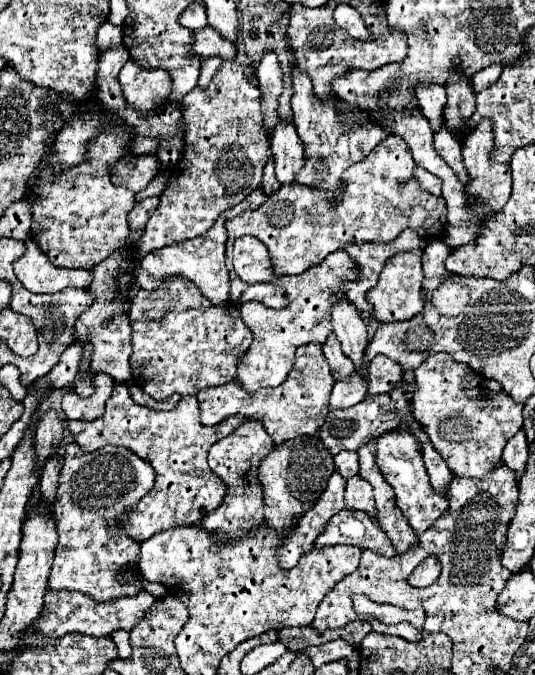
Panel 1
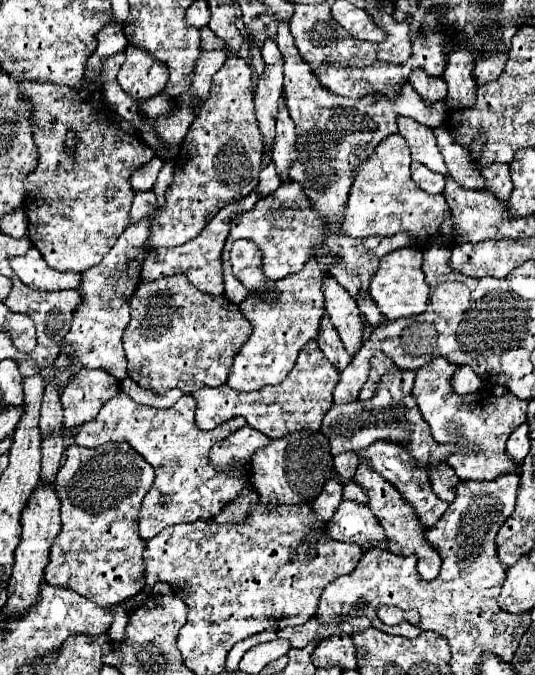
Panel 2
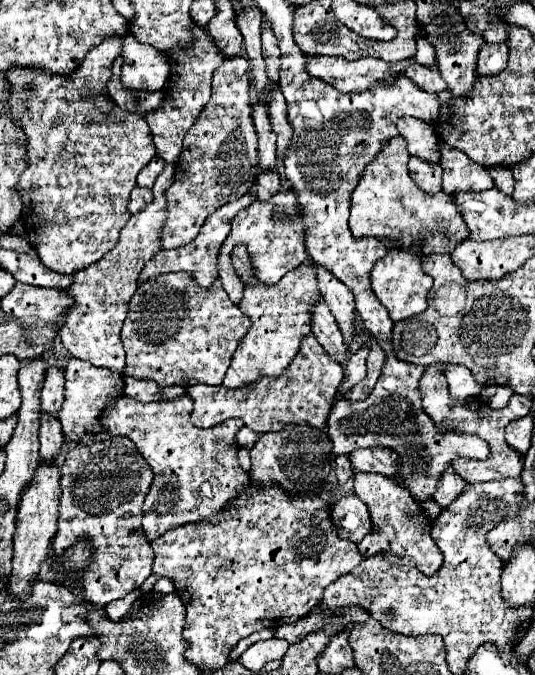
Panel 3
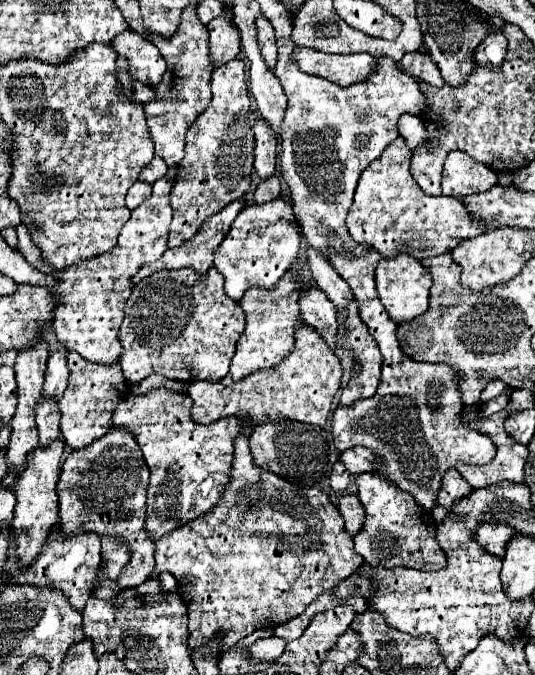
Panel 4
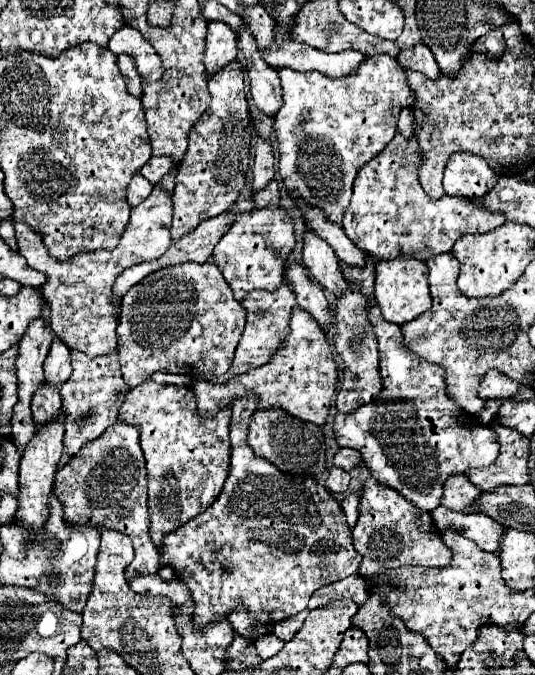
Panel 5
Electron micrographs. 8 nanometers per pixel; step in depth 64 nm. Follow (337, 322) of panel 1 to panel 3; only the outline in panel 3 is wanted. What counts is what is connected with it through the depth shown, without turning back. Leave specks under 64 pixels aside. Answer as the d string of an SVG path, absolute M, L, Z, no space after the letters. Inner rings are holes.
M316 264L316 278L318 278L318 288L320 294L324 298L324 302L328 302L328 306L332 308L332 314L342 330L344 342L350 344L352 336L356 334L356 310L354 310L354 296L350 292L350 288L346 284L342 284L330 270L326 270L324 266Z

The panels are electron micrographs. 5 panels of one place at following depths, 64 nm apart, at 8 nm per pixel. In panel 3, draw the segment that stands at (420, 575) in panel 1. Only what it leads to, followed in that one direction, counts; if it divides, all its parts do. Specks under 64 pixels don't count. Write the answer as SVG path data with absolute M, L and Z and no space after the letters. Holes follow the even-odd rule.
M358 472L354 476L354 490L356 496L368 506L372 518L370 534L366 534L364 540L356 544L358 552L364 558L374 558L376 554L380 554L380 558L386 560L388 564L398 564L402 562L402 558L410 558L416 564L416 568L426 576L432 576L434 572L440 570L442 552L430 536L432 520L416 504L412 494L406 492L406 488L400 488L400 484L394 478Z

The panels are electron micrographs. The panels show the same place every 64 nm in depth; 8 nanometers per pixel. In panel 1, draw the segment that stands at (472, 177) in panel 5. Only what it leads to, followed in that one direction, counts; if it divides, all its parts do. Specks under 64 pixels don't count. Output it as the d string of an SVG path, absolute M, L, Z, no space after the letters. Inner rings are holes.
M442 126L434 134L434 148L446 160L446 164L454 170L454 174L456 174L462 184L468 184L470 177L466 166L464 166L464 160L462 160L462 146L458 144L458 140L454 140L454 134L446 126Z

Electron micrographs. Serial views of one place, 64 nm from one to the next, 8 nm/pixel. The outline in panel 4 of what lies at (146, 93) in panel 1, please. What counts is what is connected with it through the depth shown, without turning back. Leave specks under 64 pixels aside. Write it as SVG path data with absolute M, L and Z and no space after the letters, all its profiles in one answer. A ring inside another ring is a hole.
M128 28L112 40L112 48L120 56L128 58L132 76L136 76L136 80L140 80L148 86L158 84L162 80L166 62L160 56L160 52L156 50L156 46L152 42L148 42L142 34L136 34L134 30Z

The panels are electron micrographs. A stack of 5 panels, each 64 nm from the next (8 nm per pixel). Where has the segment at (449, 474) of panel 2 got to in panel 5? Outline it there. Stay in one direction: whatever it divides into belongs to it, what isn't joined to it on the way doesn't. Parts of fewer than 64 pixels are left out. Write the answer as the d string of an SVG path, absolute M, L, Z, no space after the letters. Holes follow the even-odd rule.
M452 476L448 478L448 484L444 484L444 496L442 496L442 506L460 512L460 514L470 514L470 512L482 512L476 506L476 500L482 498L482 490L472 486L468 476Z

